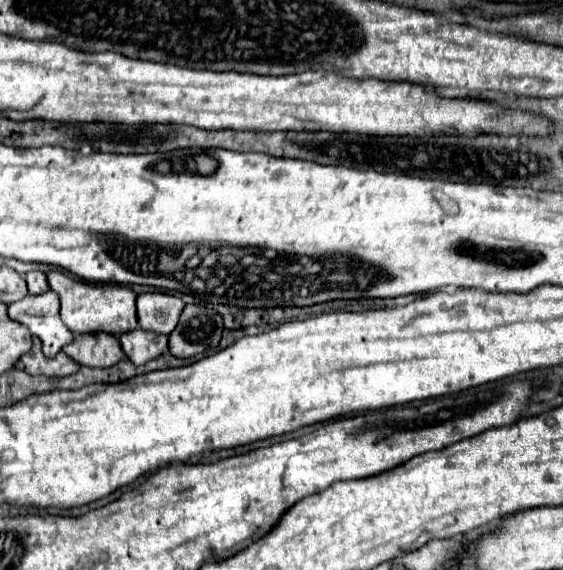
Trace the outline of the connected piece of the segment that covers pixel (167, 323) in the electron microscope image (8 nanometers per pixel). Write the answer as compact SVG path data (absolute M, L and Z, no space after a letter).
M146 292L140 294L138 300L138 324L142 330L150 330L150 332L162 332L162 334L170 334L180 318L180 312L184 308L184 302L174 296L174 294L166 294L166 292Z

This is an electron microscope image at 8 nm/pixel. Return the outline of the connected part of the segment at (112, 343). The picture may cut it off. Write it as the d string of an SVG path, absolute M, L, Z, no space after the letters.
M106 332L76 336L74 342L66 344L66 348L62 350L78 364L92 368L110 368L124 358L118 338Z

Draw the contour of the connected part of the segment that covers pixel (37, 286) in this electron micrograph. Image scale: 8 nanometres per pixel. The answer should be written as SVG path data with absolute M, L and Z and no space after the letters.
M28 272L26 274L26 284L28 284L28 292L30 294L42 294L48 290L48 280L44 272Z

